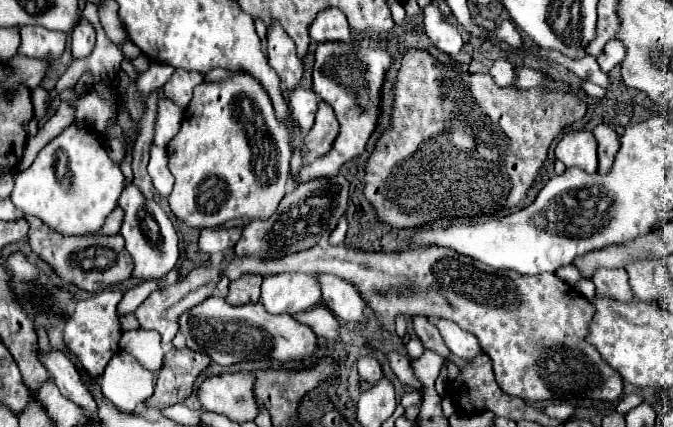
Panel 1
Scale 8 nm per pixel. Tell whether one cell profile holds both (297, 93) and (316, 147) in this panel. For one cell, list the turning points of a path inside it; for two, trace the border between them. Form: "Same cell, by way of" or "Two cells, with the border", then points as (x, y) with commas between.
Two cells, with the border (305, 135), (312, 129), (312, 126), (314, 125), (315, 115), (318, 111), (318, 104), (320, 103), (321, 99)

